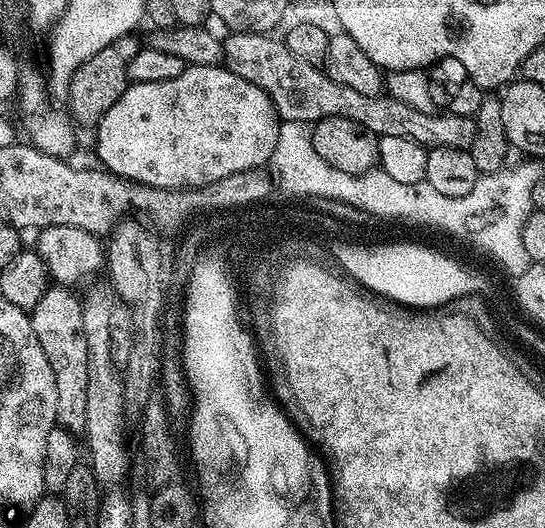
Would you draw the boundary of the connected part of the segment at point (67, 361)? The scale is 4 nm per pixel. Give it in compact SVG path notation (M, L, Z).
M66 286L47 287L46 293L29 313L36 342L52 366L56 378L57 423L71 434L82 434L87 413L87 339L84 338L83 301L73 296Z

